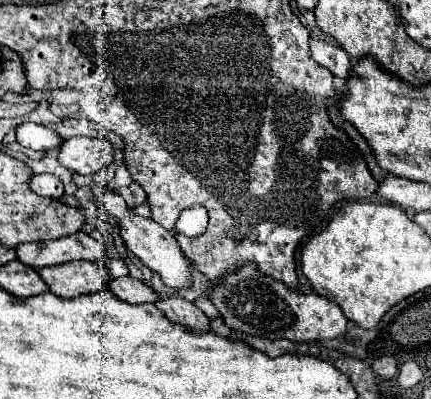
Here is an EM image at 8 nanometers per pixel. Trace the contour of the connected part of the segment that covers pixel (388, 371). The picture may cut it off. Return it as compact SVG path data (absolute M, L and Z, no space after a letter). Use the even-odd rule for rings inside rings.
M383 355L373 361L373 371L385 379L391 379L397 373L397 361L391 355Z

